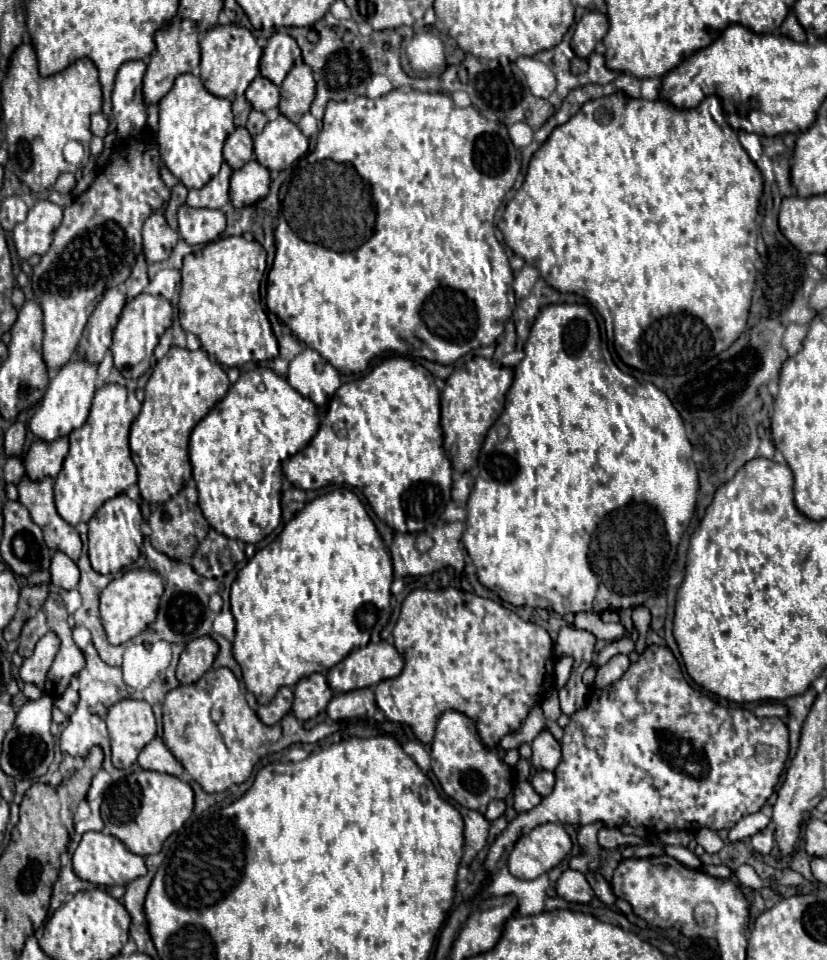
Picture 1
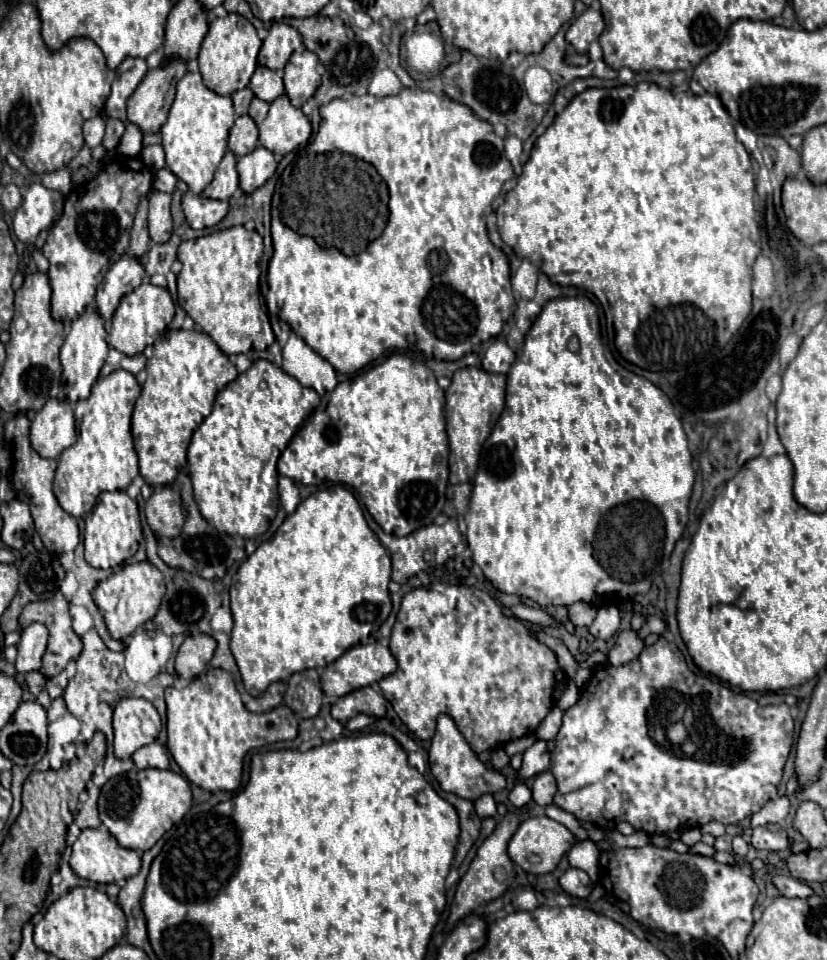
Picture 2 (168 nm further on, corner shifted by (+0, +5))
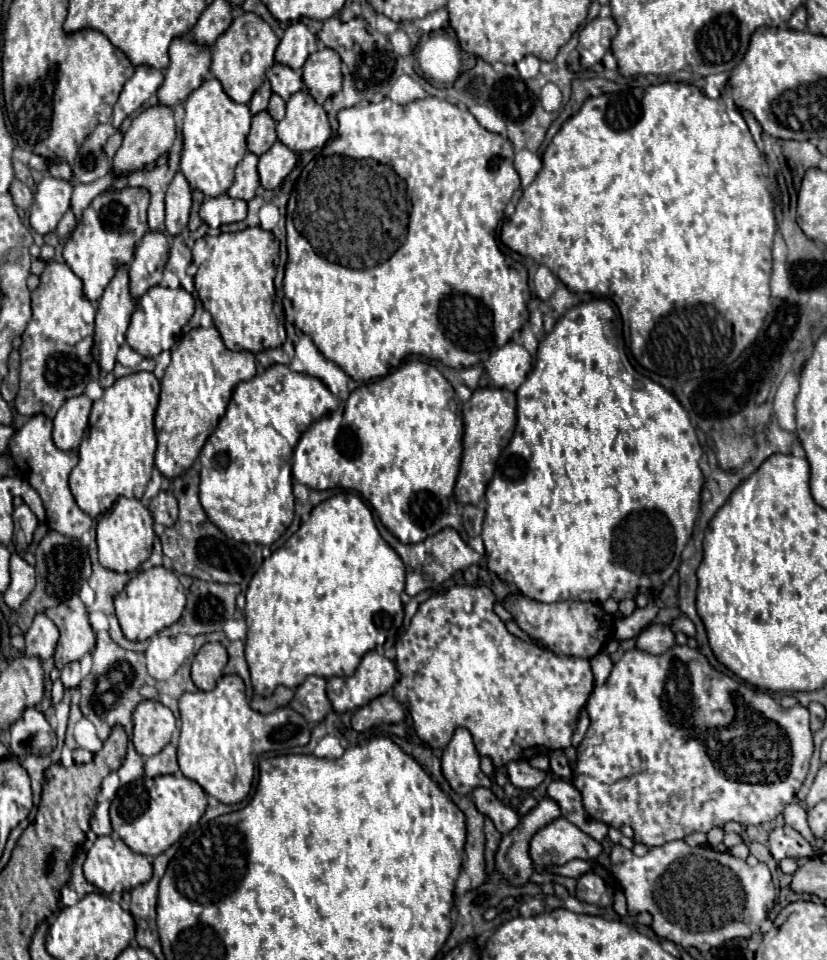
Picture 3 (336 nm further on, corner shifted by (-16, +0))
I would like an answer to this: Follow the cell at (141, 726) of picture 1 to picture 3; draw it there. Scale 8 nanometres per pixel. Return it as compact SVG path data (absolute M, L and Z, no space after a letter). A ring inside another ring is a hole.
M142 700L134 710L132 722L132 742L136 752L144 758L158 754L170 742L176 730L176 718L170 708L154 700Z

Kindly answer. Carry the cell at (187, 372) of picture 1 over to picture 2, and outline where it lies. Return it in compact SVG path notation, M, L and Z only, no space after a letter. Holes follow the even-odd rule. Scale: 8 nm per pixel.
M196 329L166 331L166 335L154 343L154 355L152 359L148 359L146 371L148 371L148 379L142 385L142 395L136 401L136 409L132 415L134 447L140 459L140 475L144 477L144 481L150 483L152 487L170 485L180 473L180 469L186 465L186 449L194 429L210 415L216 393L224 389L230 381L234 381L238 377L238 371L236 365L230 361L230 357L220 351L214 339Z

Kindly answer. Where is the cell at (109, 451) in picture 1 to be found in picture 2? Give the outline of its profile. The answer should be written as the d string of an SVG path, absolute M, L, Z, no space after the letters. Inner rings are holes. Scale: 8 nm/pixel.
M116 369L94 383L88 399L76 403L78 439L60 455L54 477L54 495L60 507L72 517L90 513L102 491L124 491L138 475L138 455L130 433L130 419L138 397L140 385L136 377L124 369Z

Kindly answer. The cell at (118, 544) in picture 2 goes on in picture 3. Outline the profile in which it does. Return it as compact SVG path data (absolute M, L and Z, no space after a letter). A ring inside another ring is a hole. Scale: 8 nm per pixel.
M120 496L114 502L114 506L98 518L96 524L100 564L114 572L134 572L152 554L152 542L156 538L152 526L154 526L152 514L140 500Z

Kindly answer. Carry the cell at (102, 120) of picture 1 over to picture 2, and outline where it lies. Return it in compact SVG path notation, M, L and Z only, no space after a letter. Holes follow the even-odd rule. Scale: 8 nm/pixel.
M96 115L88 121L84 121L84 139L86 139L86 145L90 147L96 147L102 143L104 139L104 127L106 127L106 115Z

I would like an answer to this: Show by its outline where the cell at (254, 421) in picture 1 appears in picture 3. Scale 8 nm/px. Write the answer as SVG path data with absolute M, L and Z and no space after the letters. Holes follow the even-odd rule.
M274 364L262 374L256 374L252 380L238 384L224 418L220 420L214 434L208 438L200 452L200 504L212 524L216 524L226 536L232 536L232 540L258 542L264 546L276 542L294 518L292 454L298 444L298 438L312 422L320 420L328 410L336 408L338 398L332 396L320 380L314 380L306 374L298 374L287 365Z

